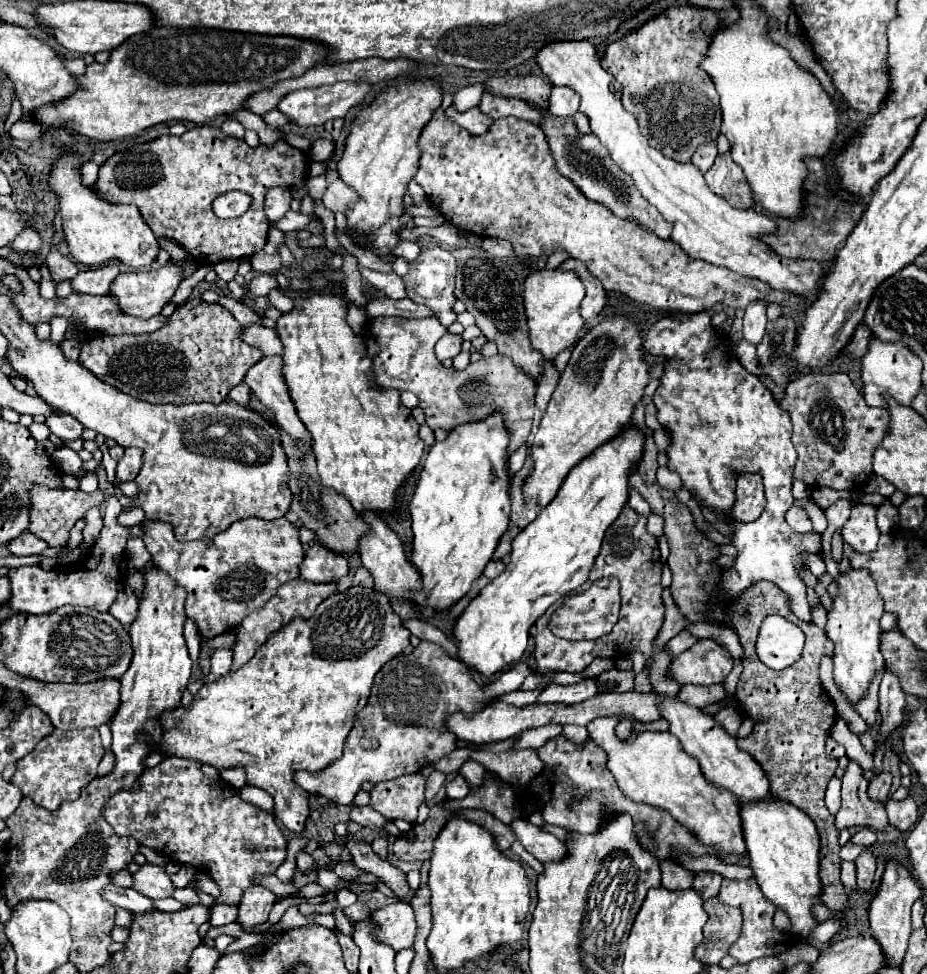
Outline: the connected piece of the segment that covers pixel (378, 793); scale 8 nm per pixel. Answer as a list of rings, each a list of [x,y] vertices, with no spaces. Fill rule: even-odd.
[[[420,772],[410,776],[400,776],[388,782],[378,782],[370,792],[370,806],[388,820],[402,818],[414,822],[418,806],[424,802],[424,782],[426,780],[422,778]]]

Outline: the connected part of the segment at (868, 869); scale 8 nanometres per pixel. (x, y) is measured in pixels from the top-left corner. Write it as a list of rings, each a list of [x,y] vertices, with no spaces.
[[[872,848],[864,852],[856,862],[856,876],[858,876],[858,888],[868,890],[868,886],[874,880],[874,870],[876,870],[876,860],[872,856]]]

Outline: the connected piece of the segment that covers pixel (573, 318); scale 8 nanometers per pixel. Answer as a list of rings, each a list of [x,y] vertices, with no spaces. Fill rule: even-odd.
[[[538,270],[532,272],[524,282],[524,308],[528,316],[530,342],[546,358],[556,358],[562,350],[574,346],[578,334],[586,322],[580,314],[580,302],[584,298],[584,284],[576,272],[562,270]]]

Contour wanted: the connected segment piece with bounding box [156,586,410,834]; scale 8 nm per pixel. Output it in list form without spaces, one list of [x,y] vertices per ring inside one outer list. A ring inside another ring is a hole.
[[[362,586],[336,592],[328,596],[308,620],[296,618],[280,628],[280,632],[274,632],[268,644],[260,646],[256,656],[240,670],[206,682],[188,708],[180,706],[174,712],[166,712],[160,720],[164,736],[156,750],[162,750],[166,756],[198,760],[218,770],[234,766],[244,768],[248,784],[266,790],[274,798],[274,816],[286,828],[300,834],[310,814],[308,792],[296,786],[292,772],[318,772],[342,756],[344,740],[354,726],[354,716],[368,702],[374,676],[388,660],[402,654],[408,644],[410,632],[382,592]]]

